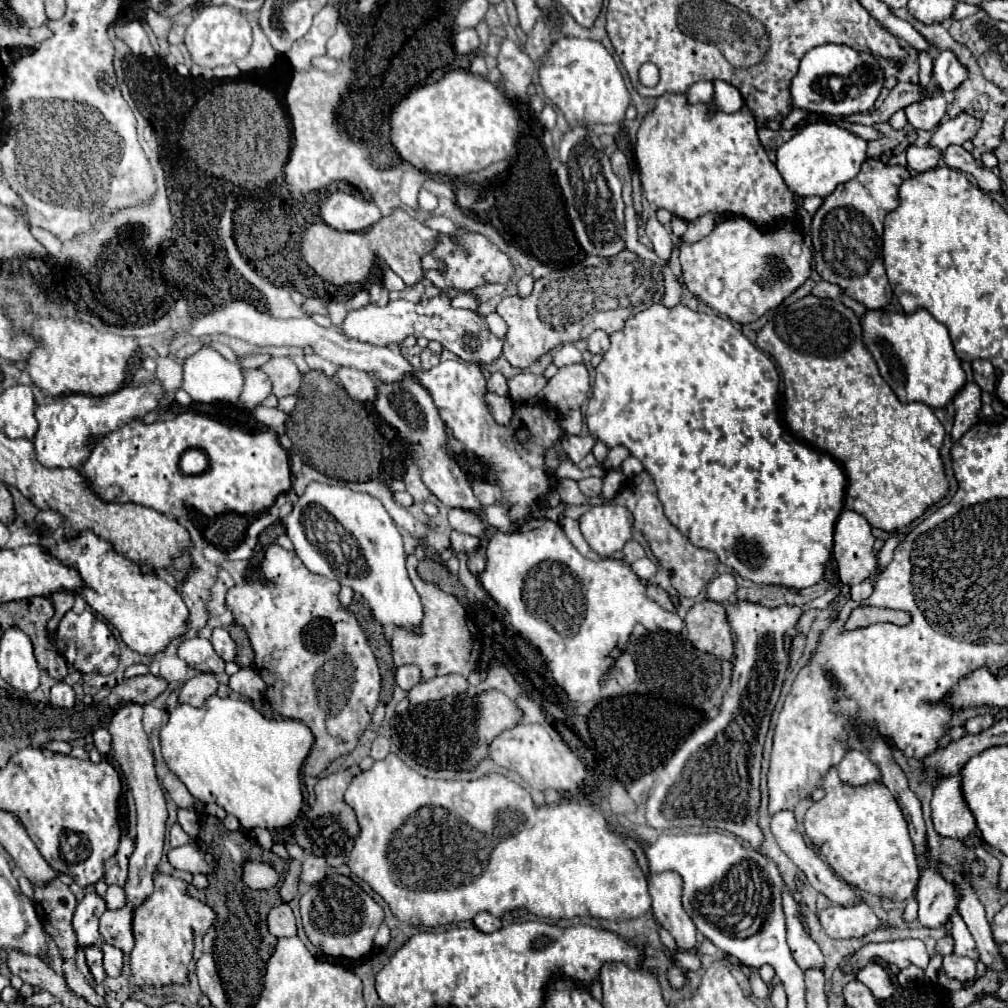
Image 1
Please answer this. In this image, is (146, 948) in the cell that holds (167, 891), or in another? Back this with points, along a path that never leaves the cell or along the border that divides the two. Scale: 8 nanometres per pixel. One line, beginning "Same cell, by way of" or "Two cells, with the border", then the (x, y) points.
Same cell, by way of (153, 918)

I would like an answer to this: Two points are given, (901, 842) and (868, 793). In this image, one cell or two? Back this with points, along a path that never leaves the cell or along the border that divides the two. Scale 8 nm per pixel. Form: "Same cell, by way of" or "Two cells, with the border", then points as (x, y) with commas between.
Same cell, by way of (872, 808)

